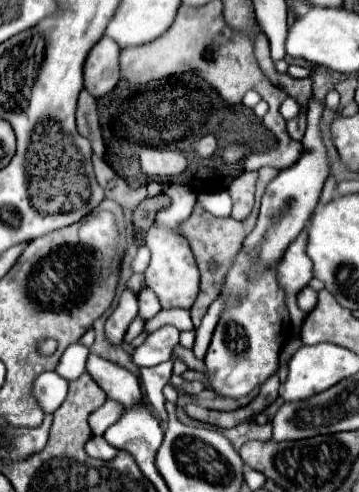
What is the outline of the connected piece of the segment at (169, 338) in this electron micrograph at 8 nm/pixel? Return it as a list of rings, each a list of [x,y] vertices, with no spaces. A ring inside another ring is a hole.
[[[164,325],[158,331],[150,333],[148,339],[134,349],[132,361],[138,367],[154,367],[172,357],[172,347],[178,343],[180,331],[172,325]]]

